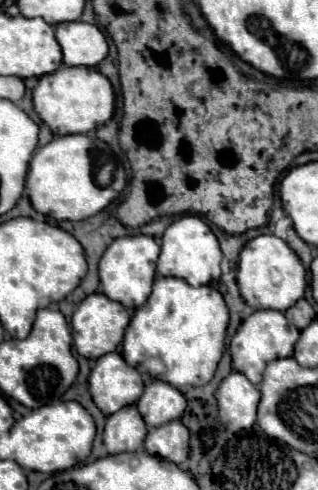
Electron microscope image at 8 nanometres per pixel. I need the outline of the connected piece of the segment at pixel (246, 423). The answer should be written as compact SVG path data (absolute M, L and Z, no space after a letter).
M230 372L216 390L222 424L228 430L246 430L256 422L260 390L240 372Z

